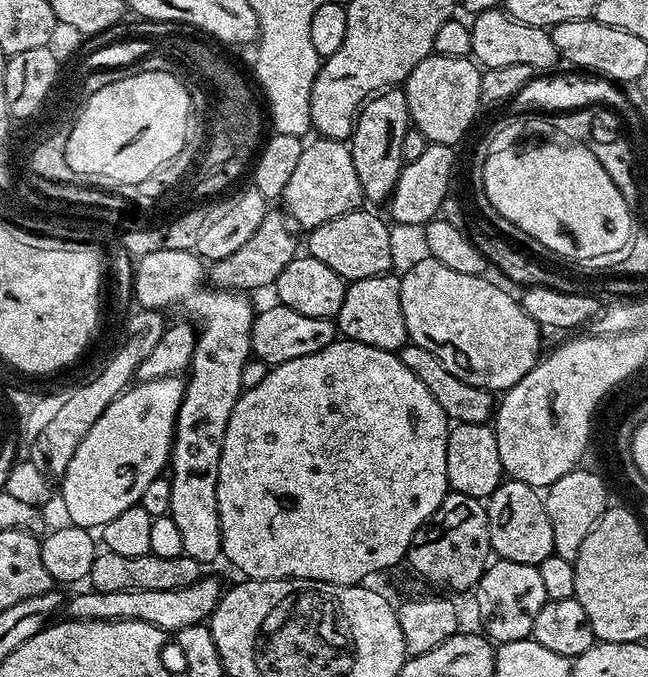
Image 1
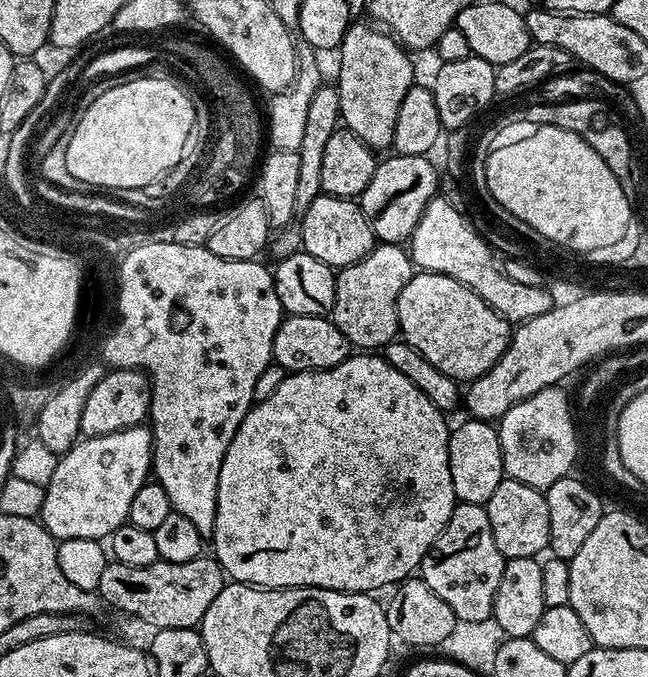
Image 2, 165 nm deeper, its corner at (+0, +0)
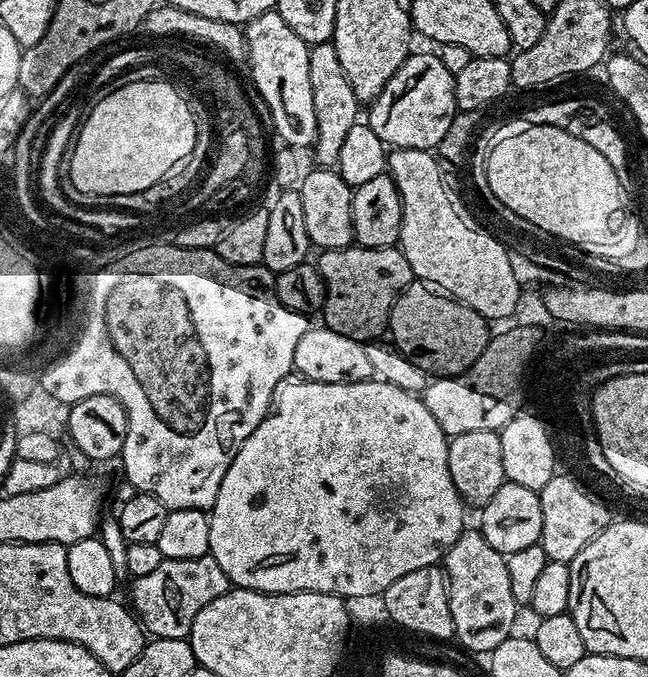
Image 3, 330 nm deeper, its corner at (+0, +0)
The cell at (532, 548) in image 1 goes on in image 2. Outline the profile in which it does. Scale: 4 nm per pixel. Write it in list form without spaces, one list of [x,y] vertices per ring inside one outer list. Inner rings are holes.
[[[504,478],[490,496],[486,507],[490,530],[494,530],[494,546],[498,546],[505,560],[539,557],[540,551],[548,548],[550,510],[548,497],[541,489],[526,486],[526,482]]]

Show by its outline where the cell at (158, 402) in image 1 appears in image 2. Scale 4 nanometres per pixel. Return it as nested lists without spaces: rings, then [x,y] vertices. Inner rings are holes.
[[[137,426],[118,430],[114,434],[81,438],[73,444],[69,452],[59,457],[53,477],[44,489],[45,500],[42,502],[38,519],[57,541],[70,538],[103,541],[111,536],[114,530],[118,530],[118,526],[126,523],[134,494],[146,483],[151,472],[152,433],[147,427]]]

